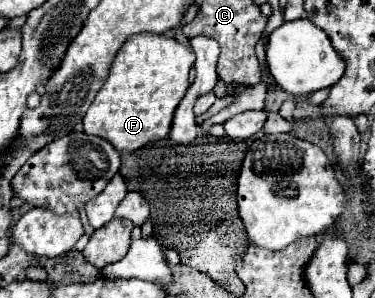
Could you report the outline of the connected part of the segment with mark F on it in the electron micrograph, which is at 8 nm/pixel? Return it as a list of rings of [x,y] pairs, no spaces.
[[[154,33],[130,37],[114,59],[110,77],[82,119],[84,133],[106,139],[120,153],[132,153],[148,143],[164,139],[170,131],[174,109],[190,85],[188,73],[192,63],[192,49],[178,43],[174,37]]]

